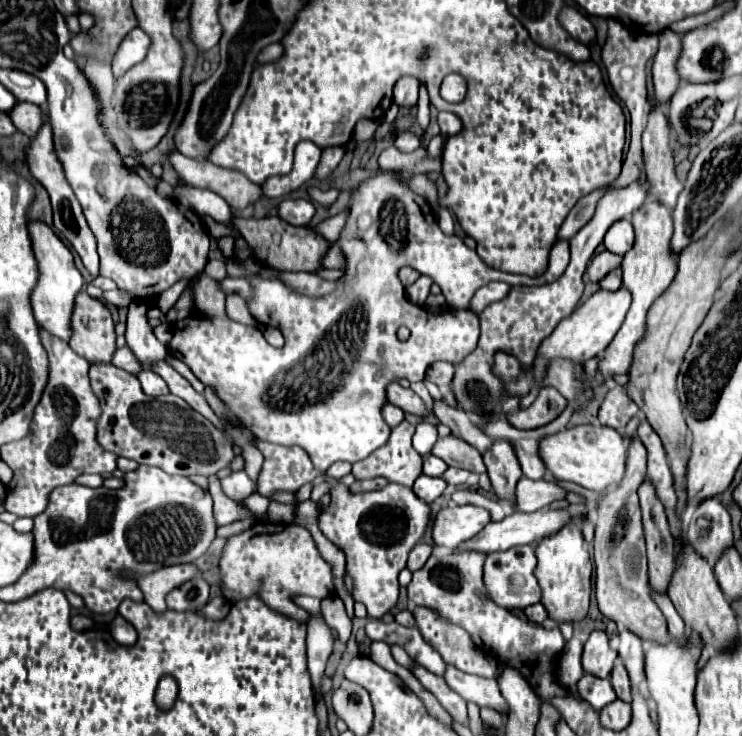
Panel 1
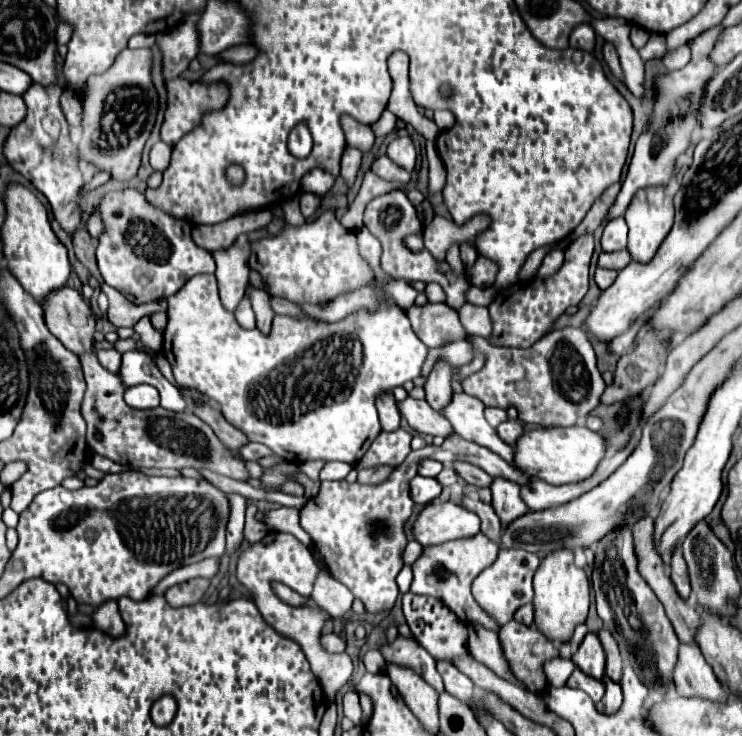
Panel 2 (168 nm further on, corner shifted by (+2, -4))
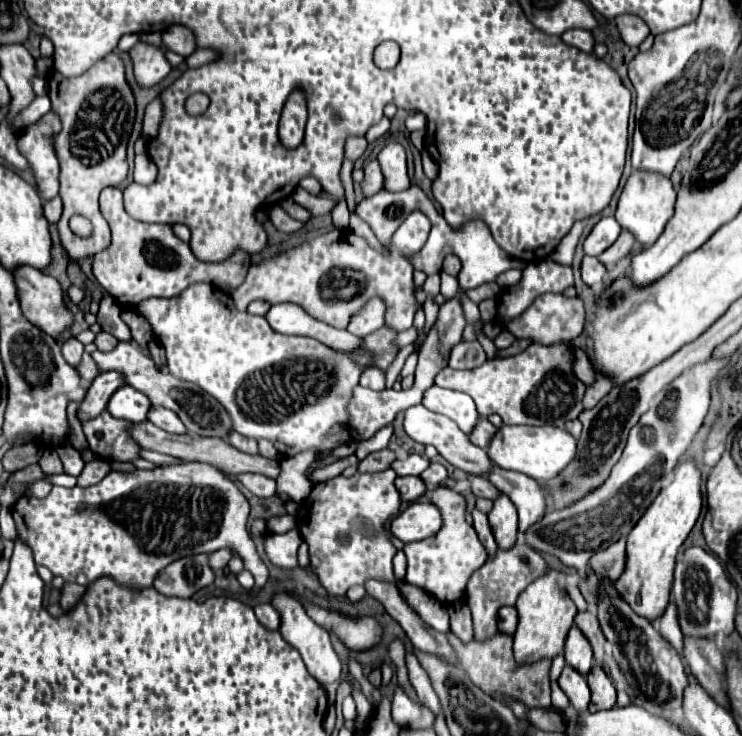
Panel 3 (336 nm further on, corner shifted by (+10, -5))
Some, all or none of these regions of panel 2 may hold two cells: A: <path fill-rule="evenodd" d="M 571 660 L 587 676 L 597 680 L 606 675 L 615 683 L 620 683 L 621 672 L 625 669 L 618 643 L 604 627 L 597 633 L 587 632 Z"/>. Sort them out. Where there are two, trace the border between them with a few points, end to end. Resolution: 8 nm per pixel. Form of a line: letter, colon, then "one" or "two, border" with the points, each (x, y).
A: two, border (597, 633), (597, 638), (605, 653), (605, 674)

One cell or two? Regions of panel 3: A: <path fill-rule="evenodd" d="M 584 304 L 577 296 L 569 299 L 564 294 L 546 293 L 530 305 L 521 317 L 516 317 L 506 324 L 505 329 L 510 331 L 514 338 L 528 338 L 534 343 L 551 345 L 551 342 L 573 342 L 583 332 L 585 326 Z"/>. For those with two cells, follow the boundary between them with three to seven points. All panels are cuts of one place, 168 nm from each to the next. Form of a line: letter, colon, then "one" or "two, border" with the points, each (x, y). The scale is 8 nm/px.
A: one

